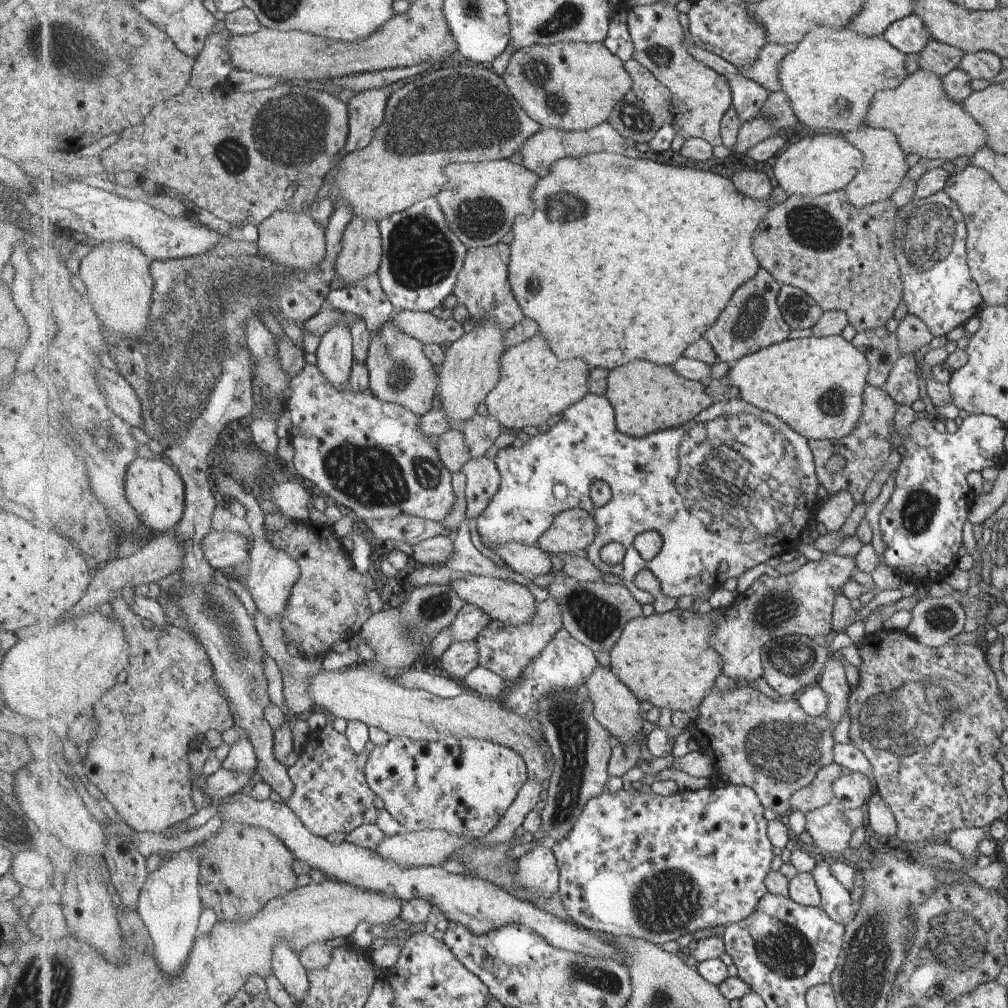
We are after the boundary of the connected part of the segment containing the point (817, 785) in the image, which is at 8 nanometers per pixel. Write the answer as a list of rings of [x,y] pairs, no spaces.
[[[836,763],[821,768],[816,780],[813,780],[812,784],[804,787],[792,797],[792,812],[803,812],[807,814],[836,801],[833,784],[836,784],[836,781],[840,780],[845,772]]]

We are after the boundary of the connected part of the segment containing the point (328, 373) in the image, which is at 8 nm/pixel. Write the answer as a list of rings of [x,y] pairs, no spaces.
[[[341,324],[321,337],[317,366],[333,388],[344,389],[350,382],[354,366],[352,328]]]

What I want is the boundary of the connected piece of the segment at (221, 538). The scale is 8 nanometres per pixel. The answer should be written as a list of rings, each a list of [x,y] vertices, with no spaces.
[[[213,529],[209,536],[205,536],[201,546],[205,560],[212,568],[226,574],[249,556],[249,540],[239,532],[219,532]]]

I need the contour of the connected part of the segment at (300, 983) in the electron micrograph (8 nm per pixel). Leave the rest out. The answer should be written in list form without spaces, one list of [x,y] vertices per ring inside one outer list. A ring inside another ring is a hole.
[[[285,940],[275,944],[273,956],[271,956],[271,968],[273,968],[274,977],[294,1001],[307,998],[308,970],[305,970],[305,966],[301,964],[299,954],[288,943],[285,943]]]

